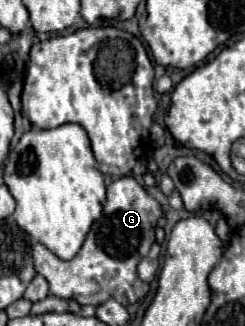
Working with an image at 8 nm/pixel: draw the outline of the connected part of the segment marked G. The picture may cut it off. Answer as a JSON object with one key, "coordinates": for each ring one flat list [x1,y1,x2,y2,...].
{"coordinates":[[133,176,117,178,107,186,107,200,103,214,93,222,81,250,73,260,61,260,43,244,33,244,33,264,37,274,49,282,53,296,77,300,79,304,99,304,105,298,115,298,127,306,147,294,143,280,139,280,135,268,151,244,155,242,155,224,161,216,161,206,153,200]]}

